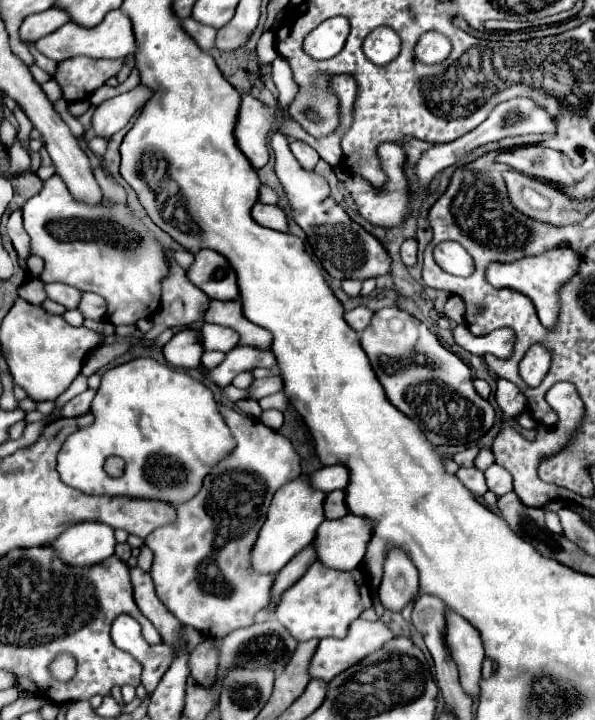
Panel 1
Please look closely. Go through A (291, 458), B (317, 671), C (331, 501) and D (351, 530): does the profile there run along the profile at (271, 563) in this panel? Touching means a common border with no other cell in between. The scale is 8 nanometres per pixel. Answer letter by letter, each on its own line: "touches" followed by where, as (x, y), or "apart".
A: touches (262, 526)
B: apart
C: touches (322, 507)
D: touches (316, 530)

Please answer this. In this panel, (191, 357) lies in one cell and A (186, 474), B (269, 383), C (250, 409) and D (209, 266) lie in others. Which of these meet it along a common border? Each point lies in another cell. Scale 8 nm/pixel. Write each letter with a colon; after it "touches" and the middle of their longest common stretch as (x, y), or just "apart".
A: touches (176, 367)
B: apart
C: apart
D: apart

